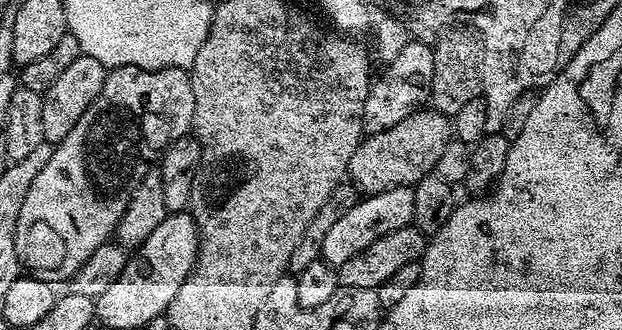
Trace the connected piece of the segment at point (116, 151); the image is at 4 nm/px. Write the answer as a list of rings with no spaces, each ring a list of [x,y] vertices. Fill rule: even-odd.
[[[141,67],[111,68],[102,85],[102,93],[98,93],[94,105],[90,105],[90,109],[86,109],[86,113],[82,113],[78,125],[74,125],[74,129],[70,129],[70,133],[66,133],[64,140],[53,146],[50,161],[46,161],[46,165],[42,165],[42,173],[38,173],[38,177],[34,177],[34,185],[30,185],[30,193],[26,193],[26,201],[22,201],[16,230],[16,244],[21,264],[29,272],[34,273],[37,279],[49,281],[57,281],[56,279],[67,281],[74,273],[78,273],[78,269],[82,269],[82,265],[86,265],[86,261],[90,261],[90,253],[94,253],[98,249],[98,245],[109,242],[115,236],[118,221],[122,221],[122,213],[126,213],[126,205],[130,205],[130,197],[140,188],[142,177],[146,177],[146,173],[153,170],[154,164],[163,156],[168,146],[174,141],[185,138],[192,131],[195,100],[192,76],[183,67],[163,67],[157,71]]]

